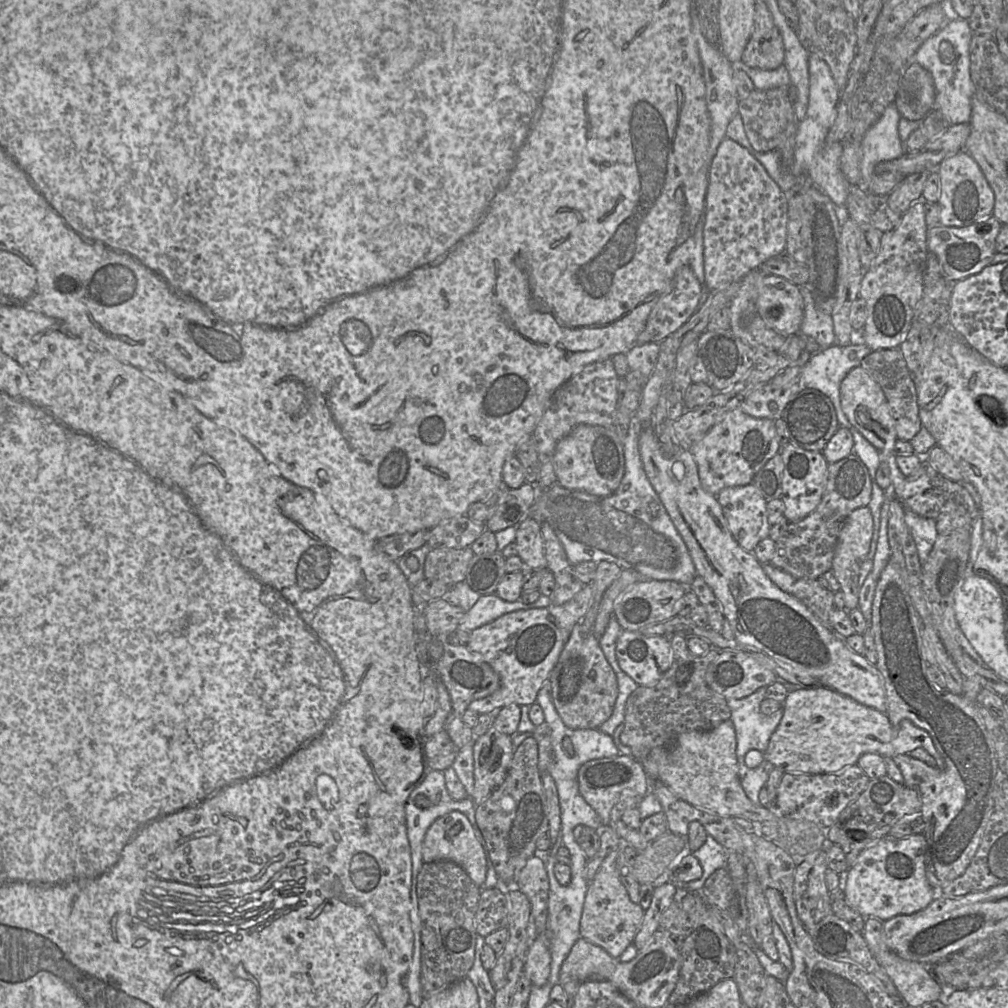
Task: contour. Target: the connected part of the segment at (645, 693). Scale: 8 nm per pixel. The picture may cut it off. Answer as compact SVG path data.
M678 635L669 638L673 653L671 667L657 685L638 686L626 700L619 740L632 750L632 757L638 761L644 761L653 748L671 745L681 733L709 731L731 718L727 700L713 691L706 680L709 665L723 650L711 648L706 655L695 656L689 651L686 639Z

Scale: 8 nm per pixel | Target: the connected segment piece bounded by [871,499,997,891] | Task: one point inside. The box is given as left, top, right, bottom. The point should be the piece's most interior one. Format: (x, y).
(956, 802)

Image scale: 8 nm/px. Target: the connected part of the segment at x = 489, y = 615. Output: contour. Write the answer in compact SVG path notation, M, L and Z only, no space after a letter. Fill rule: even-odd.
M495 594L481 595L477 602L465 612L458 629L471 632L485 624L488 624L504 614L519 610L547 608L551 606L549 596L541 595L539 599L531 604L520 601L507 602Z

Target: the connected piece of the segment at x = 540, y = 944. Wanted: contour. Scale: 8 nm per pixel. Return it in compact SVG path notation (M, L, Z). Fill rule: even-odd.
M537 936L527 952L523 974L533 987L545 985L551 973L551 953L543 936Z

